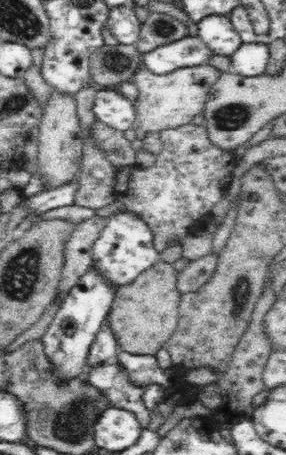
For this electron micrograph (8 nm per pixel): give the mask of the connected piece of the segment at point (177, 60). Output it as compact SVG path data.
M186 36L172 43L161 45L142 55L142 66L158 75L175 69L207 64L214 52L200 36Z

